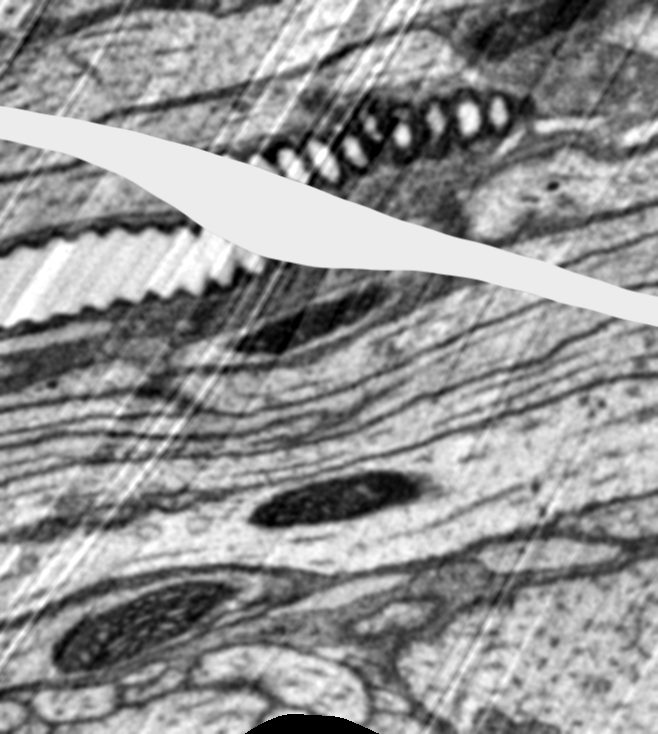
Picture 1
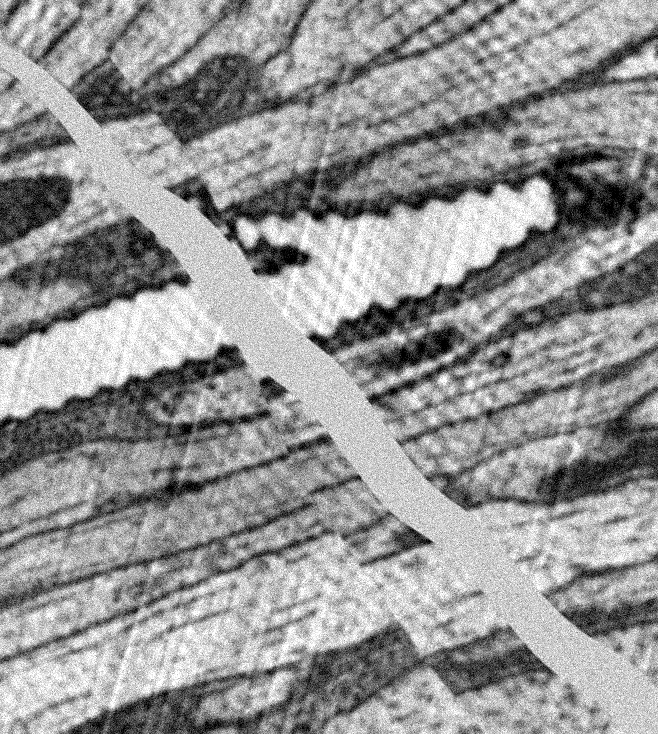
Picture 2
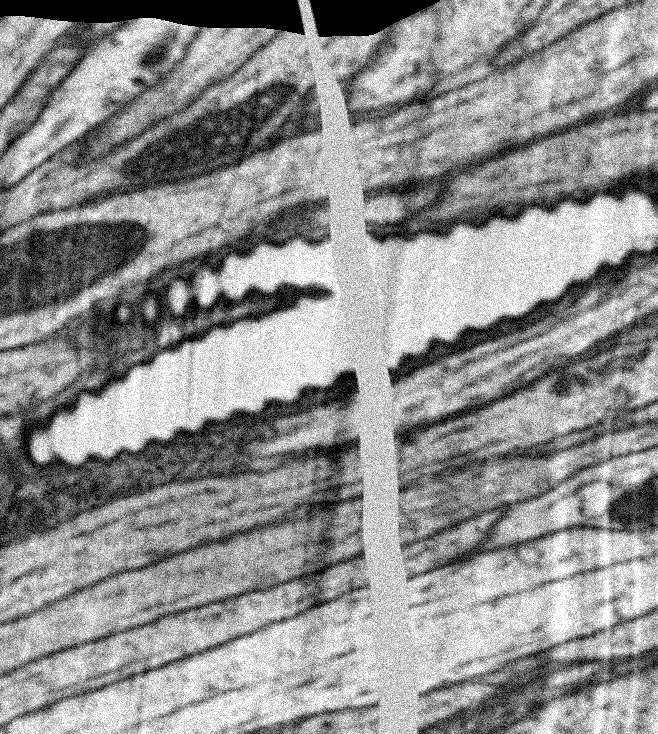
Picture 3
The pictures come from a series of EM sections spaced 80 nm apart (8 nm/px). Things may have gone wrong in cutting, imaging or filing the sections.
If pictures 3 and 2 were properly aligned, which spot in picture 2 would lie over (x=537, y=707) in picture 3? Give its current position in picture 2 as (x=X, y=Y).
(x=390, y=676)

